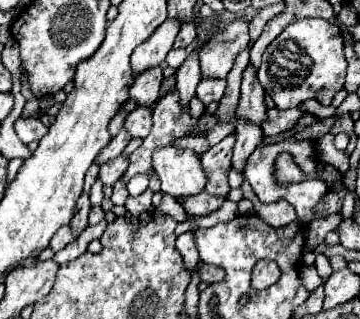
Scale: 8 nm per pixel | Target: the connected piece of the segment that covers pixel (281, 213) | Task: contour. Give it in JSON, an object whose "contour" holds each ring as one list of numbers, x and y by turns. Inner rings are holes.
{"contour":[[243,181,243,195,245,195,245,199,249,199,251,203,253,203,253,207,255,207,255,213,259,215,259,217,263,217,263,221,265,223,269,223,269,225,273,225,273,227,283,227,283,225,289,225,289,223,293,223,297,217,295,217,295,211,293,211,293,207,291,205,287,205,287,201,279,201,279,203,275,203,275,207,265,207,263,203,259,203,259,199,255,197,255,193,253,193,253,189,251,189,251,185,247,185,247,181]]}

